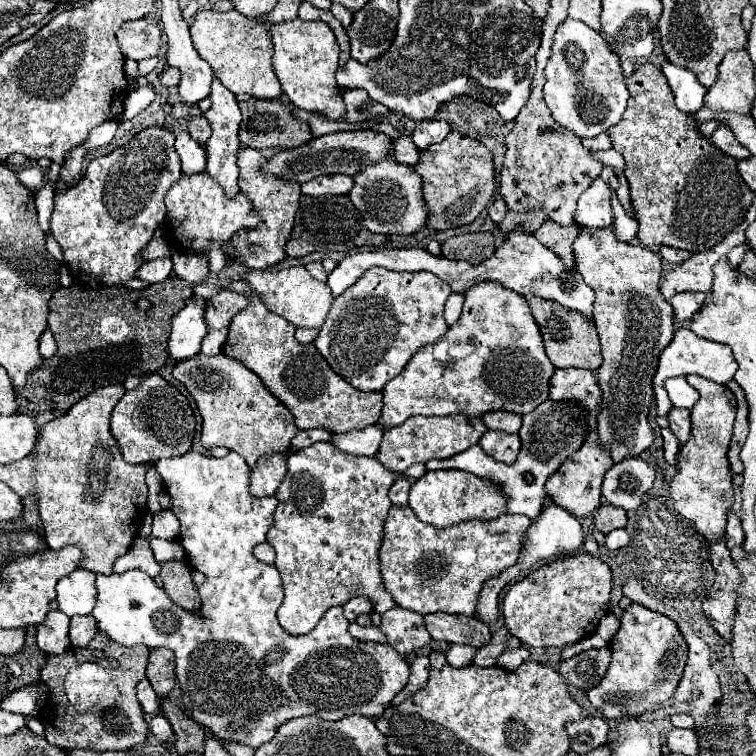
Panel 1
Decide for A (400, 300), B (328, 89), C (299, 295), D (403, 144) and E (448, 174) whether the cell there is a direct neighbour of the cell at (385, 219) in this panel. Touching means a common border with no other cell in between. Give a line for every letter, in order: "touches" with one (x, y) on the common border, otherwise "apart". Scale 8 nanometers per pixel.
A: apart
B: apart
C: apart
D: touches (399, 162)
E: touches (422, 194)

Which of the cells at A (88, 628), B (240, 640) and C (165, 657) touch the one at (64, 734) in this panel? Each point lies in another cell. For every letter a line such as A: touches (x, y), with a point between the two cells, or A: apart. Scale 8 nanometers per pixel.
A: touches (88, 643)
B: touches (120, 643)
C: touches (147, 662)

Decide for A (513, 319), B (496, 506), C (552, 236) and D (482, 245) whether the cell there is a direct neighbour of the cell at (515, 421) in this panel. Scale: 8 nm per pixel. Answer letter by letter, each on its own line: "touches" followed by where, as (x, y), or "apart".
A: touches (502, 410)
B: apart
C: apart
D: apart

